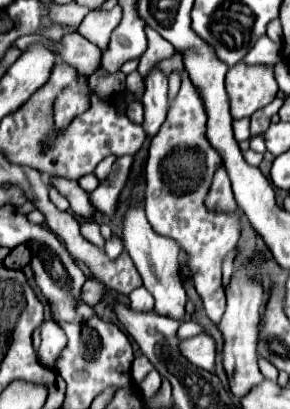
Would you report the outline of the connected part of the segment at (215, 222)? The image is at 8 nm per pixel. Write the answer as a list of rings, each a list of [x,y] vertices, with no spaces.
[[[175,50],[175,54],[171,58],[165,58],[157,64],[157,68],[169,76],[171,72],[179,72],[181,74],[181,88],[177,92],[177,96],[169,102],[169,112],[167,112],[167,120],[163,122],[161,130],[157,132],[157,136],[153,138],[151,146],[149,146],[149,158],[147,158],[147,188],[145,188],[145,212],[149,218],[149,224],[153,226],[153,230],[157,230],[157,234],[161,236],[169,236],[173,238],[179,248],[183,258],[189,262],[191,270],[193,270],[193,286],[197,290],[197,294],[203,300],[203,306],[209,314],[209,320],[213,324],[219,324],[223,312],[225,312],[225,292],[221,288],[221,264],[223,258],[237,246],[239,236],[241,236],[241,216],[239,214],[229,214],[229,212],[217,212],[205,206],[211,182],[213,182],[213,174],[217,172],[217,168],[223,166],[223,158],[221,154],[209,144],[207,140],[207,112],[201,100],[201,94],[197,92],[197,88],[193,86],[189,74],[185,72],[183,66],[183,54],[179,50]]]

